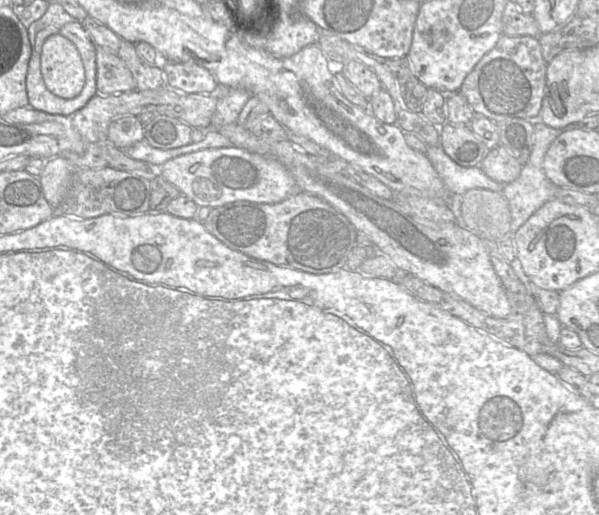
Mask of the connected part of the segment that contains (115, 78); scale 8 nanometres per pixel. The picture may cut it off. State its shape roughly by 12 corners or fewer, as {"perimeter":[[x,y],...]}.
{"perimeter":[[97,47],[96,95],[136,90],[117,53]]}

